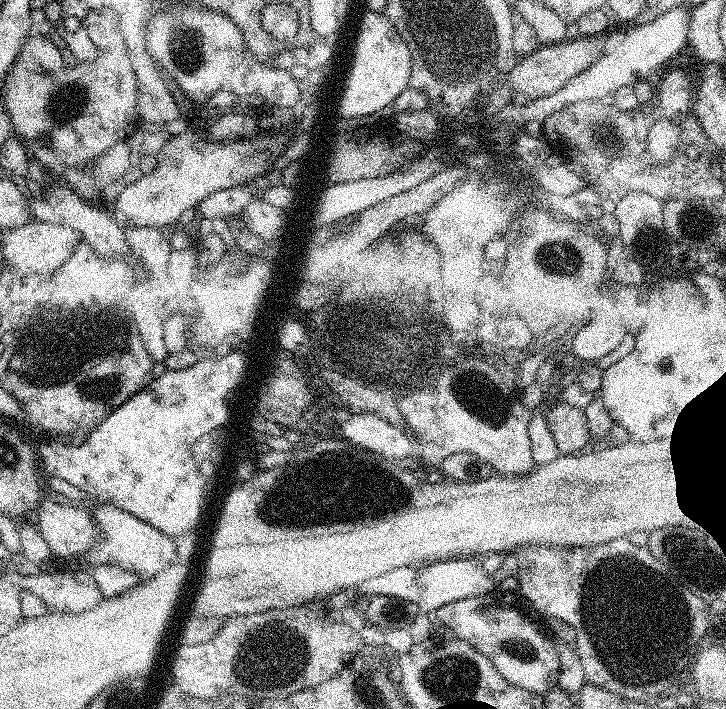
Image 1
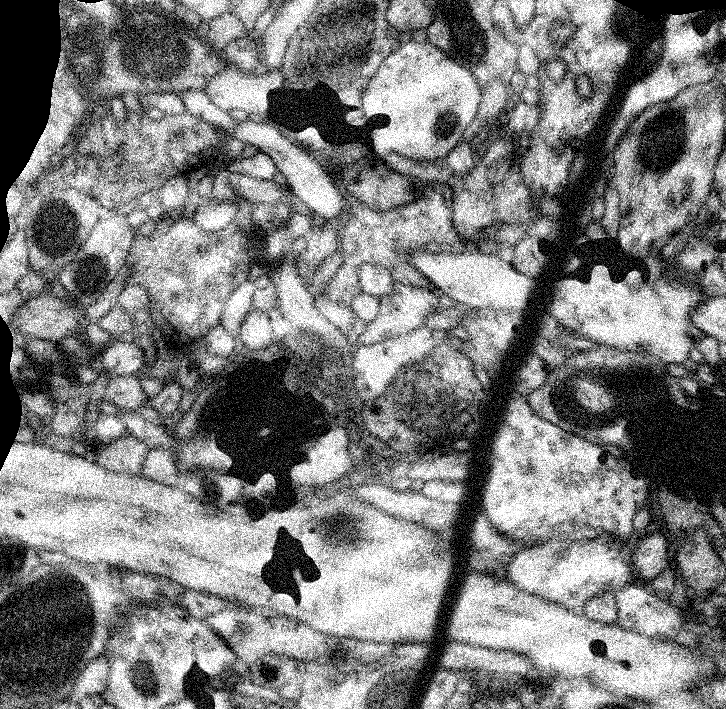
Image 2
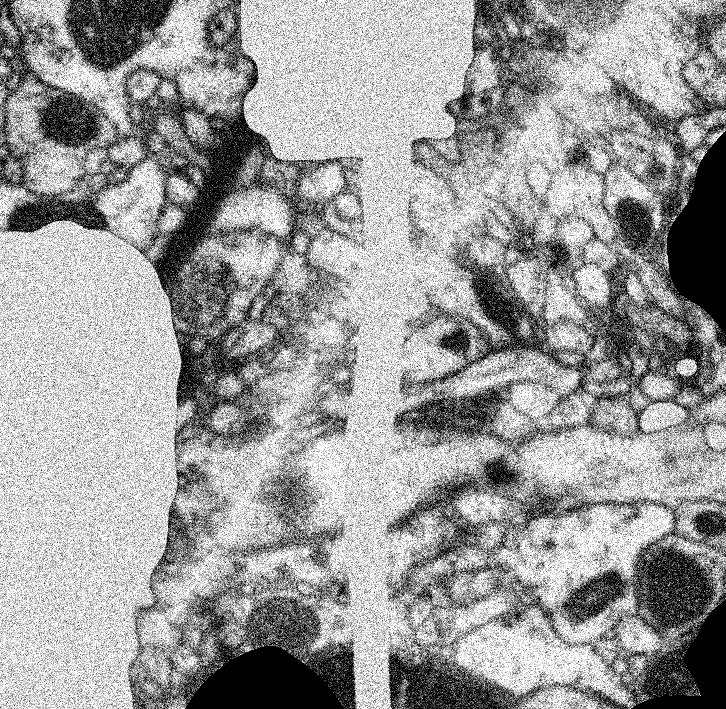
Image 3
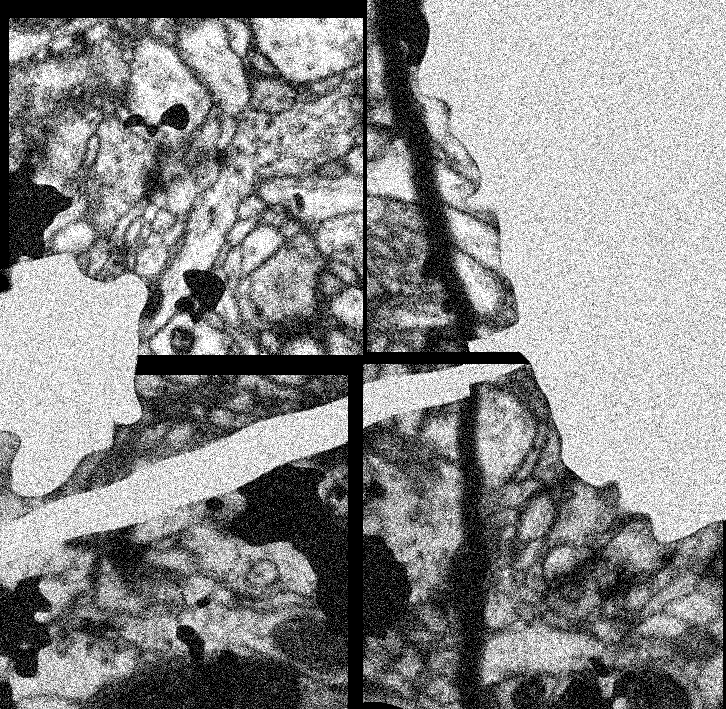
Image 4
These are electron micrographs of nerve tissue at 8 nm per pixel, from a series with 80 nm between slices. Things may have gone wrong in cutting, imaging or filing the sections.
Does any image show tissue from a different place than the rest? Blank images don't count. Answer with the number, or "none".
none

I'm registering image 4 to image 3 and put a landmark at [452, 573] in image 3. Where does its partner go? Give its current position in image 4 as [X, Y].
[162, 586]

